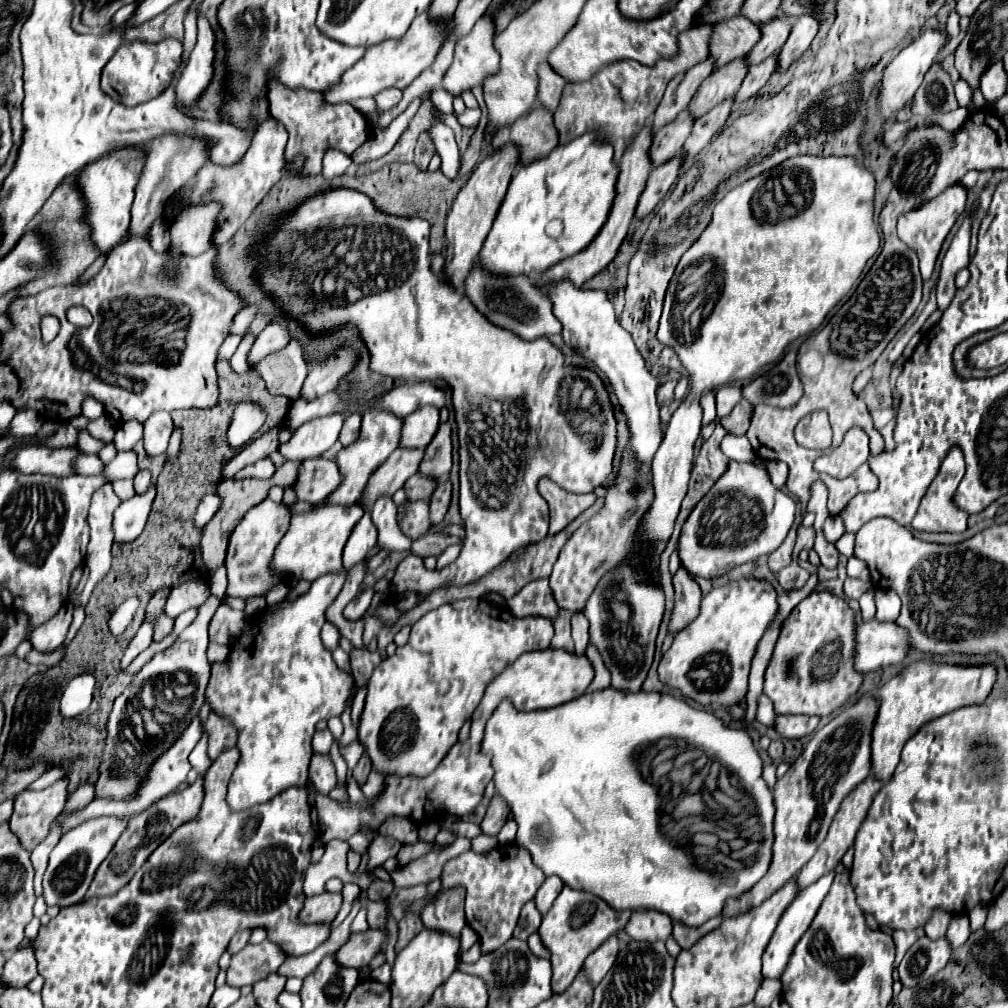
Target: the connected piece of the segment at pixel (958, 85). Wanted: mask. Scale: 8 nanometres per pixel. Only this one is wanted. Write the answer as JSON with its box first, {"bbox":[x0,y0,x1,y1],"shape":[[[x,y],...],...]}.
{"bbox":[954,77,972,107],"shape":[[[962,77],[958,81],[954,81],[954,91],[956,91],[956,99],[958,99],[960,107],[968,107],[970,99],[972,99],[972,89]]]}

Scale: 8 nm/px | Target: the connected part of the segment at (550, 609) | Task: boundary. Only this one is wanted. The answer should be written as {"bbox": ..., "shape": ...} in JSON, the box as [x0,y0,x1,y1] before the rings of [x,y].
{"bbox":[508,579,560,619],"shape":[[[548,579],[532,581],[516,597],[508,599],[508,607],[516,617],[548,617],[554,619],[560,613],[560,607],[552,595],[552,589],[548,585]]]}

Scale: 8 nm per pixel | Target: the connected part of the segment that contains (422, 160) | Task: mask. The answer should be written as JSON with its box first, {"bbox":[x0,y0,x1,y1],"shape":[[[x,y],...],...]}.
{"bbox":[414,133,436,169],"shape":[[[422,133],[418,143],[416,143],[416,151],[414,151],[414,165],[418,169],[428,169],[428,163],[432,159],[432,155],[436,153],[436,147],[434,143],[430,141],[428,133]]]}

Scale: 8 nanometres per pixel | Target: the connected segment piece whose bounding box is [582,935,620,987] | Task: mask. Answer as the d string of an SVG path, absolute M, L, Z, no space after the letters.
M612 935L608 941L604 941L594 953L590 953L582 965L588 981L592 981L592 987L596 987L602 977L610 971L610 967L614 965L616 961L616 955L618 955L620 947L618 947L618 939L616 935Z

